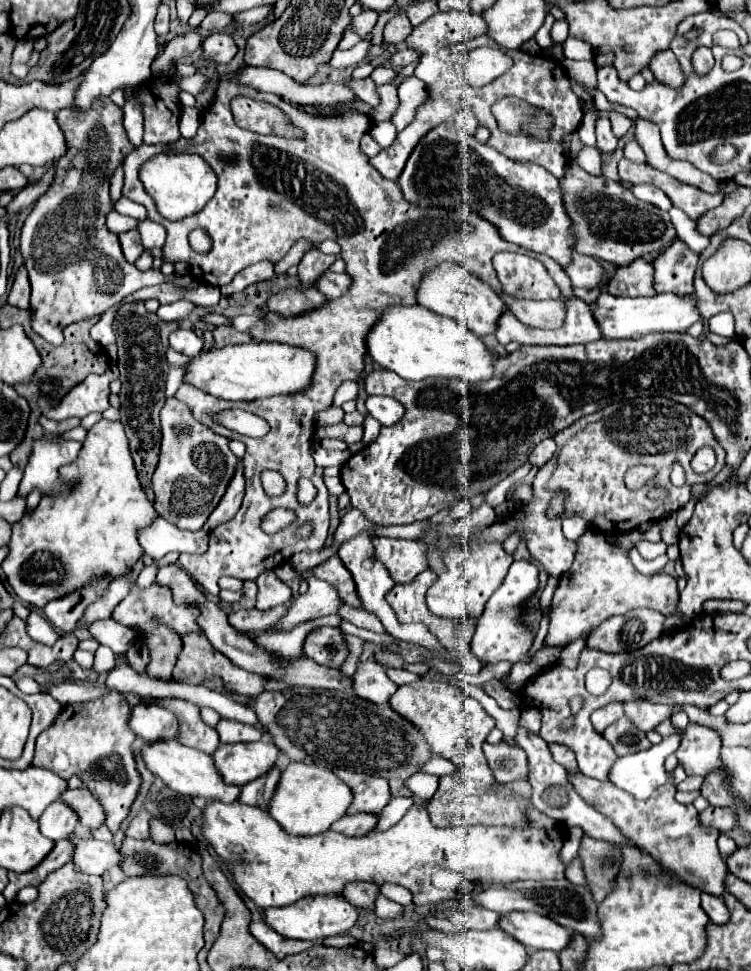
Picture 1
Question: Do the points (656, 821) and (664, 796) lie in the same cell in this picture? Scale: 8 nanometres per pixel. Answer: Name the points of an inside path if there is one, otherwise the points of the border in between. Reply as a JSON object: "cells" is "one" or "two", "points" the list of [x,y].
{"cells":"one","points":[[665,811]]}

